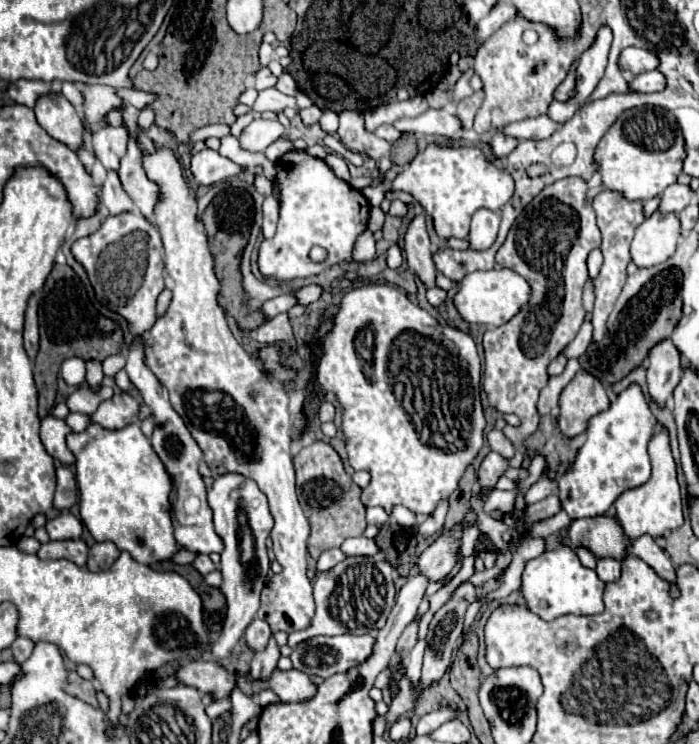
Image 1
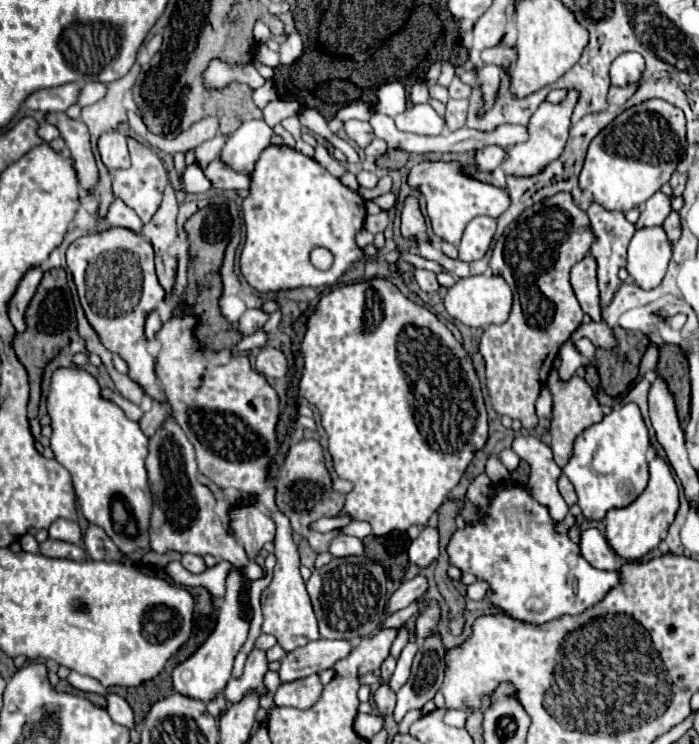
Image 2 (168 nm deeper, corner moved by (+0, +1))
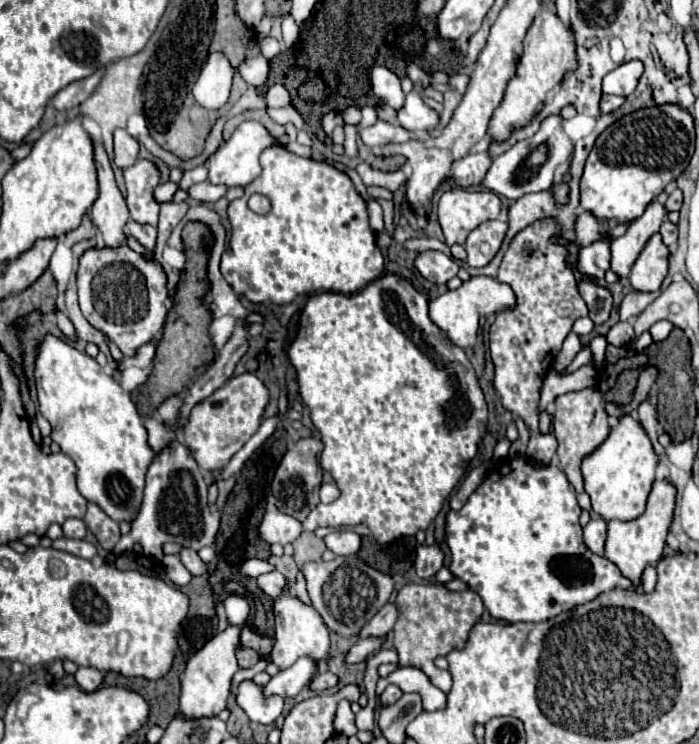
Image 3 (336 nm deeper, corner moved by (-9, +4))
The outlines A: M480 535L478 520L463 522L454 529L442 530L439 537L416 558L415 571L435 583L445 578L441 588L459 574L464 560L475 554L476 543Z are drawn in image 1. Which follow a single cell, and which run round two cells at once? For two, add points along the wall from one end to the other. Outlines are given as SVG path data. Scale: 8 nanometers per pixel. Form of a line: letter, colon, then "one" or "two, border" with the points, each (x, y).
A: two, border (462, 523), (457, 558), (449, 572), (443, 577)

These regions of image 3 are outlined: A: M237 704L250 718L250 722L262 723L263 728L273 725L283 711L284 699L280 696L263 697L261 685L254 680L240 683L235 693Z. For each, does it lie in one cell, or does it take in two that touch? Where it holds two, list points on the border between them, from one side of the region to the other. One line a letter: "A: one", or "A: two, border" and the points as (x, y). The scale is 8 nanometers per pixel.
A: one

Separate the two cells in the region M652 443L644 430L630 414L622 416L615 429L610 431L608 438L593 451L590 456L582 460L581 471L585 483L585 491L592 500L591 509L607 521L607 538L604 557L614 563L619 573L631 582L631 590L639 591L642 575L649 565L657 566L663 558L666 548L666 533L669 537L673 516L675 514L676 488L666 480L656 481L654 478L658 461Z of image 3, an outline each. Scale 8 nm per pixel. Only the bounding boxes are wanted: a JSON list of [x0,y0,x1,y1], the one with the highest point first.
[[582,414,660,522],[604,480,676,591]]

